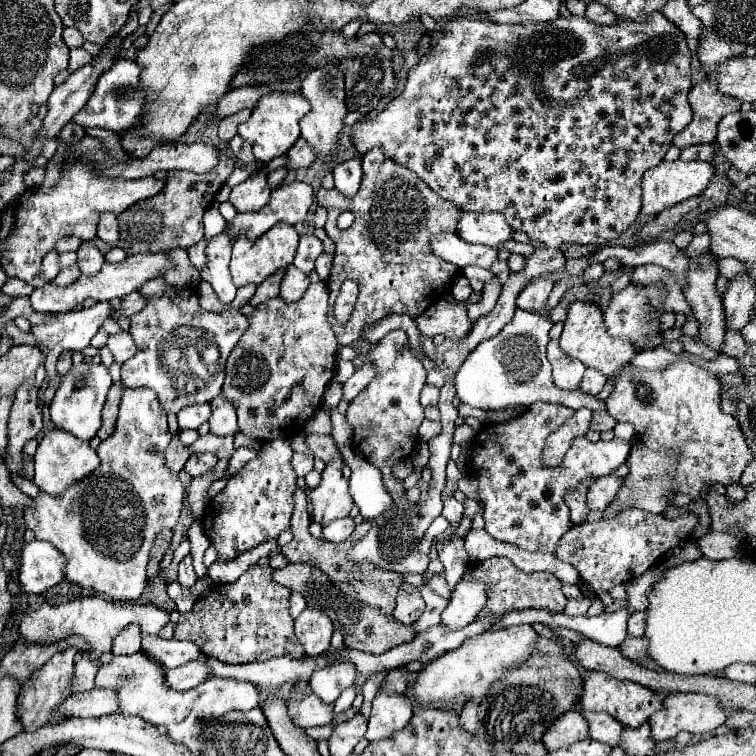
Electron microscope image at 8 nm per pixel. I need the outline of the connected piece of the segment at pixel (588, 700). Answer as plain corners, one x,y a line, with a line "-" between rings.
592,671
588,675
588,679
584,681
584,695
580,699
580,705
584,707
584,711
604,711
610,713
614,719
618,719
622,725
626,727
640,727
642,723
646,723
658,709
660,709
660,699
656,693
652,693
648,687
640,685
640,683
632,683
632,681
620,681
610,677
608,673
596,673

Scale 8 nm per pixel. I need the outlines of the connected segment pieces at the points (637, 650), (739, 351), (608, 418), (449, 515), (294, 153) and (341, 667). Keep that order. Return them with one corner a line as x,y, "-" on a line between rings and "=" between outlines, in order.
628,635
628,637
624,639
620,651
624,653
624,657
628,657
628,659
632,659
632,661
636,661
636,663
642,663
642,659
648,657
644,637
632,637
632,635
=
726,331
722,353
730,355
730,357
736,357
736,359
744,357
744,353
746,353
746,341
744,341
744,337
742,337
740,331
=
602,411
602,413
594,413
592,423
590,423
590,429
602,433
602,431
610,431
610,429
614,429
616,423
618,423
618,421
616,421
612,415
608,415
606,411
=
447,497
443,500
442,515
448,519
450,525
458,527
460,521
464,519
464,505
458,503
454,497
=
298,139
294,143
294,147
288,151
288,169
294,169
294,171
296,169
306,169
314,163
314,159
316,159
314,151
306,145
304,139
=
336,663
332,667
322,667
312,675
310,687
312,691
328,705
332,705
344,689
354,685
356,669
348,667
348,663

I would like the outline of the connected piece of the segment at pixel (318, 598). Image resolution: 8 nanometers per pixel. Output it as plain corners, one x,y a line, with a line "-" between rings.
290,563
284,569
274,569
272,571
272,581
288,587
290,591
302,593
308,605
312,605
312,607
316,605
318,609
324,609
324,613
330,617
334,629
344,635
344,645
346,647
360,649
360,651
372,651
372,653
384,653
384,651
388,651
396,645
408,643
414,637
412,625
398,623
394,617
382,615
374,607
364,607
364,603
360,603
356,599
348,599
338,589
332,589
328,577
312,565

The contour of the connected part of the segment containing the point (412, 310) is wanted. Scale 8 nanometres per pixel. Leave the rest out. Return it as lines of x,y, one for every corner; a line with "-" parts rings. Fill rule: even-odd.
374,147
364,155
364,177
360,191
354,197
344,197
336,189
320,189
316,199
328,209
324,229
336,245
332,271
326,281
330,291
330,307
334,307
342,281
352,279
360,287
348,323
340,325
332,321
332,329
340,345
352,345
360,339
366,325
372,325
386,315
406,313
416,317
448,293
446,285
456,271
460,273
460,269
436,257
430,241
438,233
456,233
456,223
462,209
440,199
422,179
416,177
414,171
388,159
380,147
-
380,165
384,165
384,175
380,173
-
342,211
352,211
356,217
348,229
338,229
336,225

